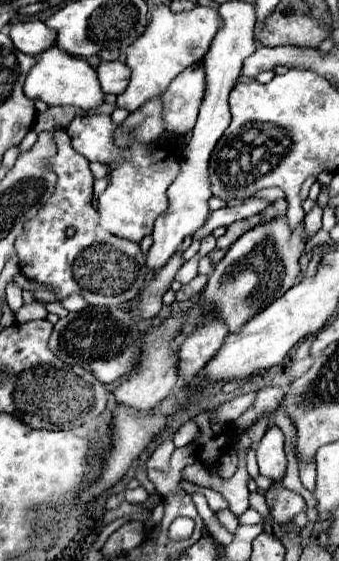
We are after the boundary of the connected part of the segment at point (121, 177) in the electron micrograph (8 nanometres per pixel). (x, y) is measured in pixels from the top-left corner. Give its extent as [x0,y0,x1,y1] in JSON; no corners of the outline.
[66,115,180,243]

